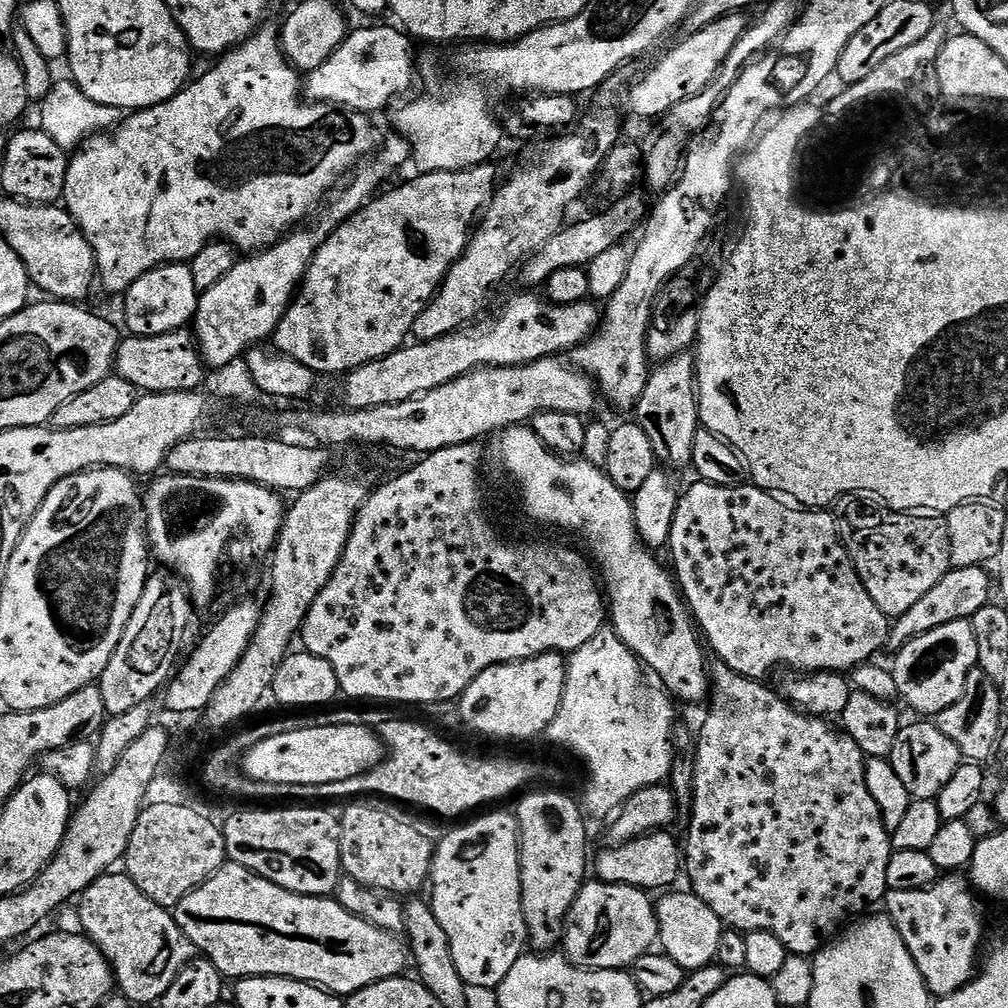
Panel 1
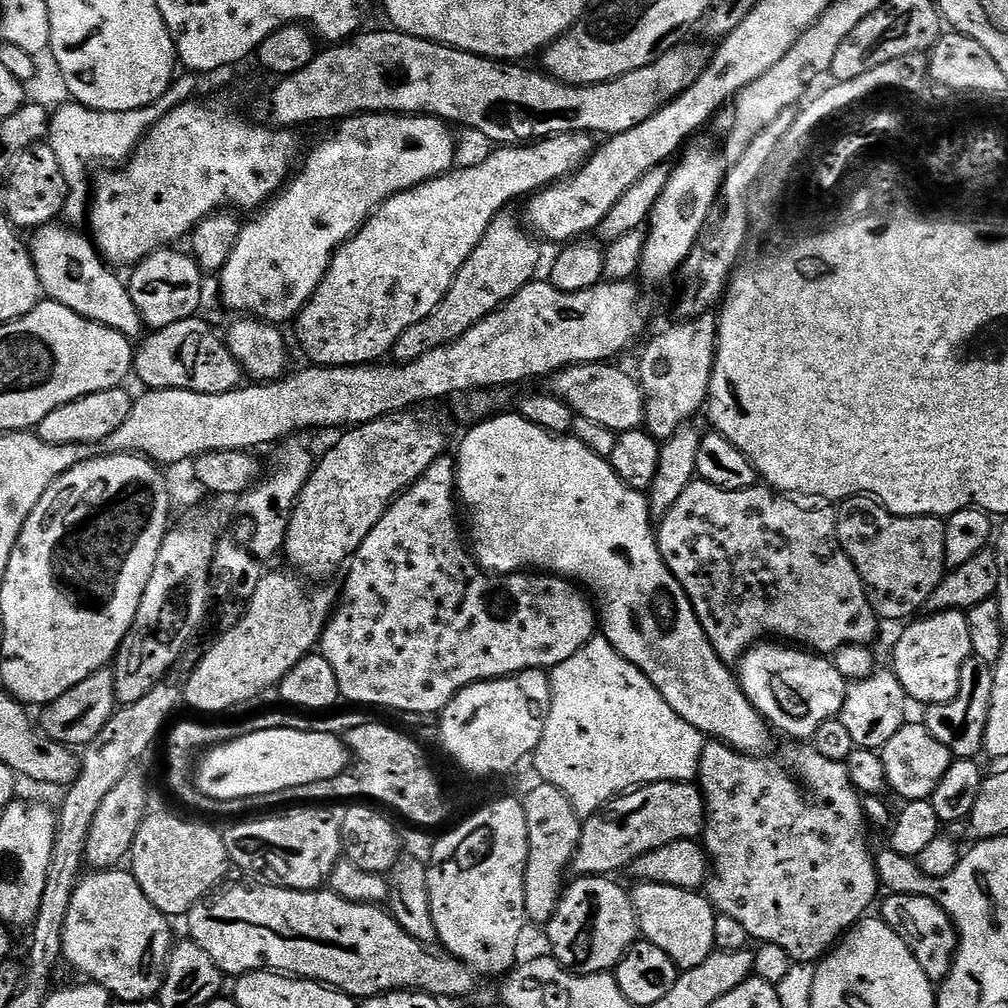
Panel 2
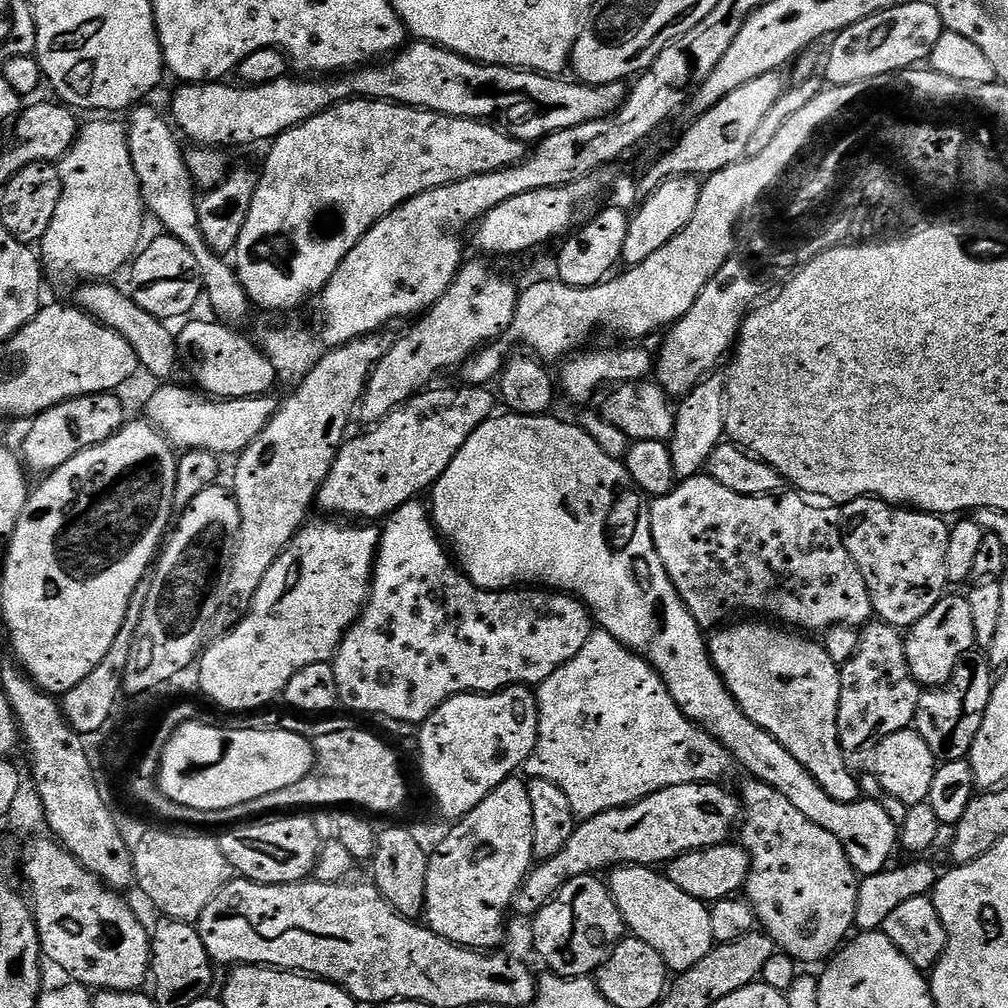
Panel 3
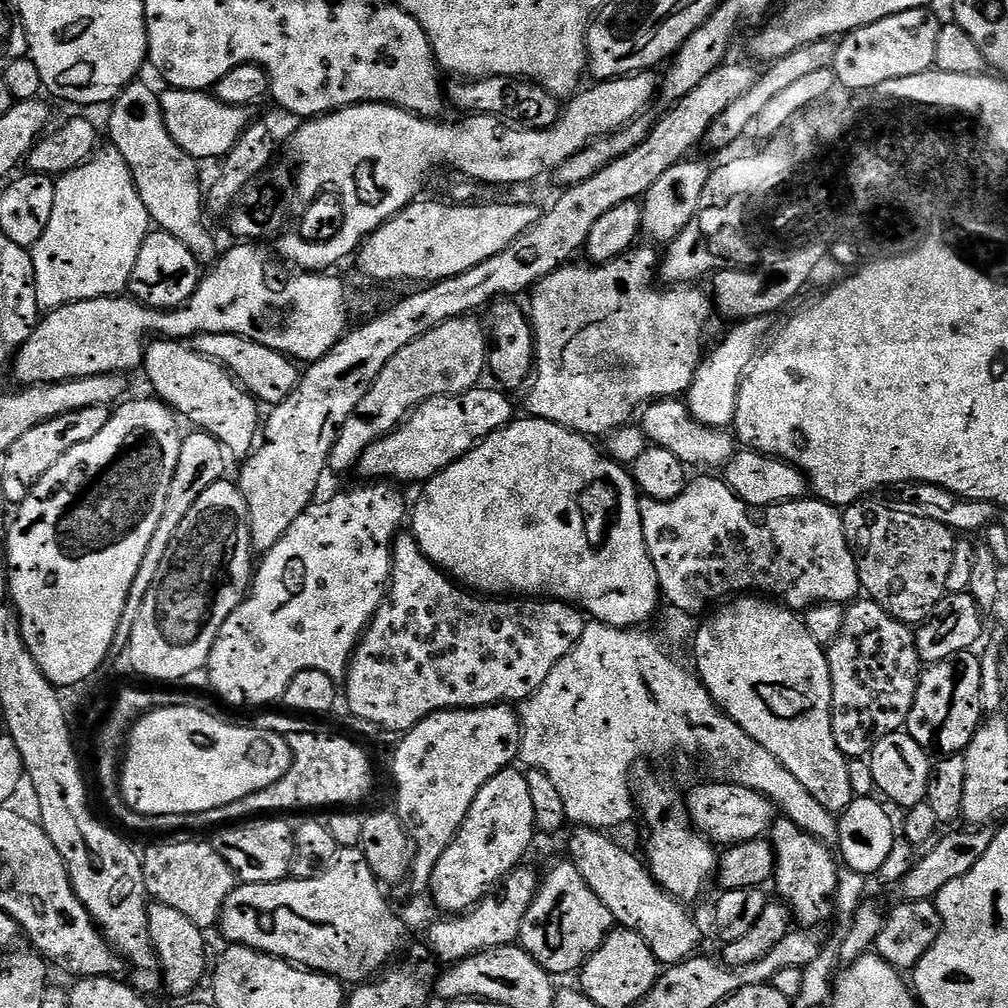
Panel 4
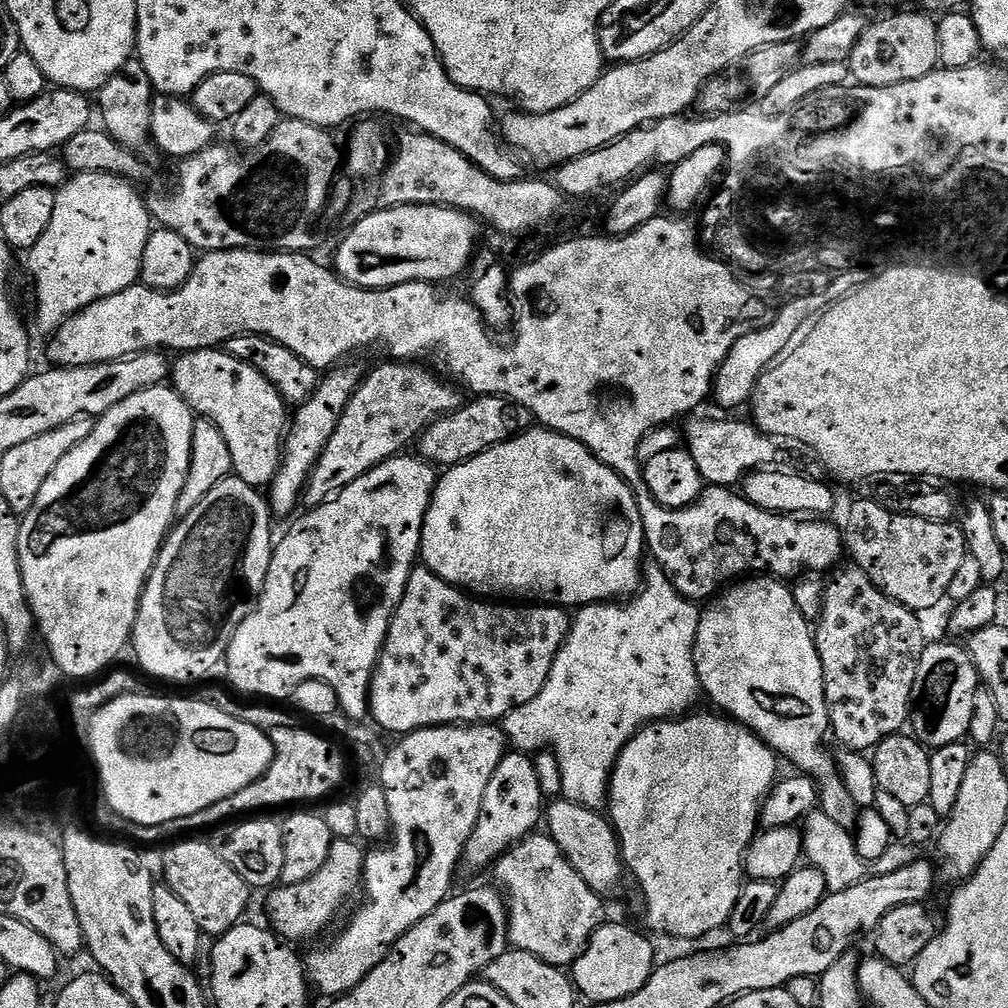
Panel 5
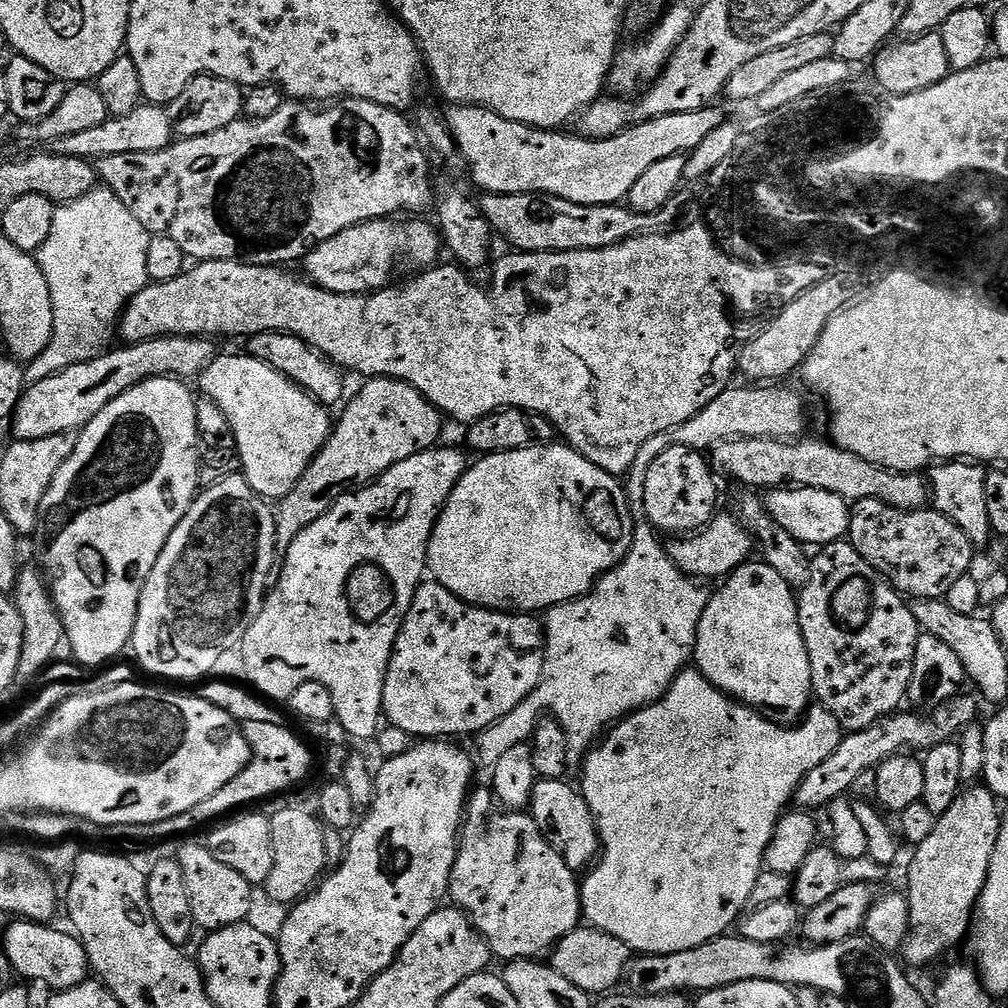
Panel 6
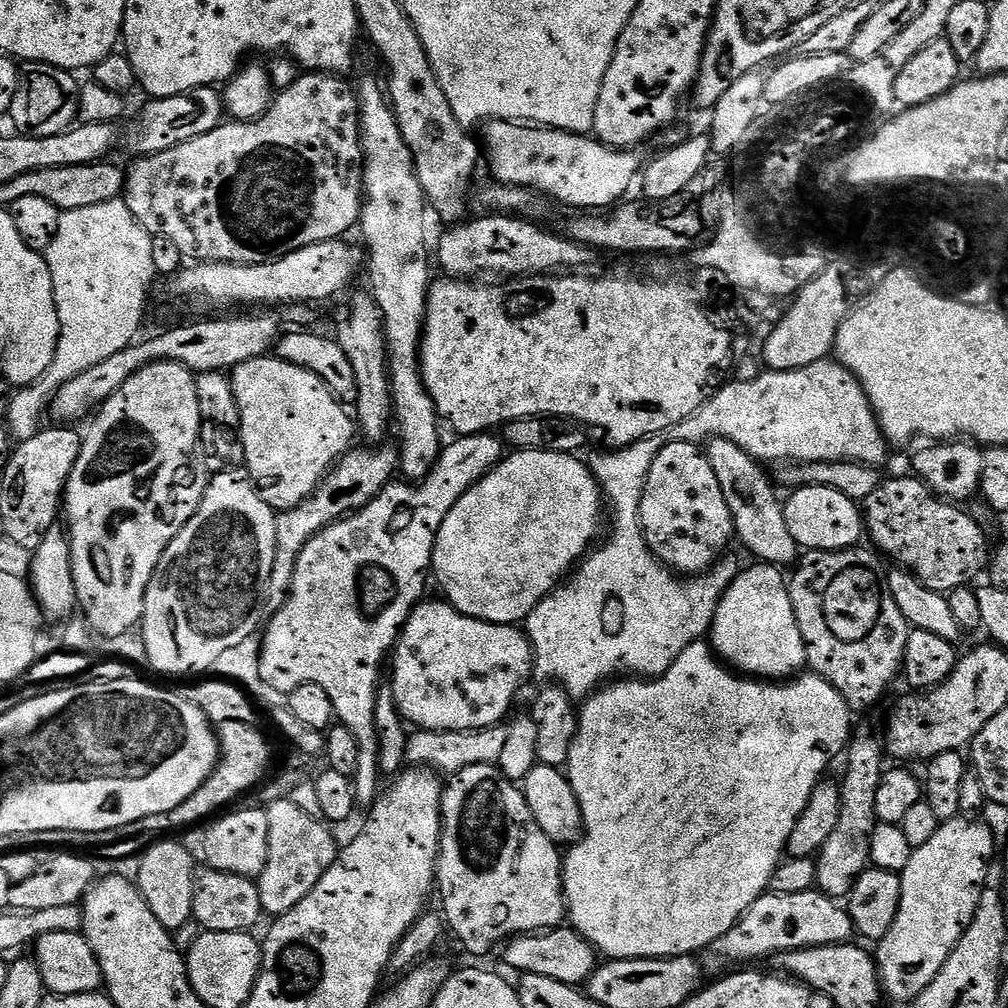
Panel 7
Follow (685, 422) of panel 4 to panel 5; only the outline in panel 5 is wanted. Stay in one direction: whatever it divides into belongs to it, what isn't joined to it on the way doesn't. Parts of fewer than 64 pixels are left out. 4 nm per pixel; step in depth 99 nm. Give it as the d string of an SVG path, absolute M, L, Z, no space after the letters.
M747 419L691 420L687 421L688 425L683 426L682 436L686 441L686 450L694 458L694 466L698 466L698 474L702 474L705 485L732 488L739 485L749 472L809 475L808 447L794 438L766 434Z

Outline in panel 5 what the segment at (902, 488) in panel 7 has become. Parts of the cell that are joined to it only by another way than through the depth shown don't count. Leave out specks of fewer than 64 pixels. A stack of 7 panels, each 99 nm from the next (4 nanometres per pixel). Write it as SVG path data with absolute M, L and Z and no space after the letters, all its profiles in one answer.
M861 498L849 510L848 521L842 524L842 535L847 555L852 555L851 563L865 572L870 582L874 582L874 586L886 594L886 598L894 598L894 602L917 614L925 614L940 603L945 603L954 573L969 556L968 539L964 537L963 527L959 523L903 516L867 498Z

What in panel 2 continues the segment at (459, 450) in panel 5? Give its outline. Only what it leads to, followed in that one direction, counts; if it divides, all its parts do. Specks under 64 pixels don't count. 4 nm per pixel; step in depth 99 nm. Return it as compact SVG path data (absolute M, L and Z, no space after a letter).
M409 410L407 412L397 412L395 416L383 416L377 420L371 420L365 424L358 425L357 428L347 429L343 433L344 436L324 457L315 461L310 478L302 486L300 497L296 500L296 505L292 511L292 517L288 523L286 536L284 538L284 547L282 549L282 556L285 556L291 567L295 569L301 577L309 578L308 576L328 576L331 572L336 572L345 567L351 561L352 555L358 550L358 546L362 546L362 542L366 542L366 534L370 534L370 530L374 530L374 526L378 526L378 518L382 518L382 514L391 506L392 501L396 497L401 496L408 487L414 482L418 482L418 478L422 478L422 474L426 474L426 470L430 470L430 466L434 466L434 462L438 457L445 455L448 449L448 436L444 433L444 428L440 424L435 424L432 420L427 420L424 416L415 416L415 411Z

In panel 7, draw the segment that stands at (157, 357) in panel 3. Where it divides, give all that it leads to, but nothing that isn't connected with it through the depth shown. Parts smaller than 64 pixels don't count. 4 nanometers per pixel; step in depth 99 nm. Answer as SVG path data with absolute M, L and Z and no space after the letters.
M275 355L259 356L256 360L242 362L242 366L231 369L230 379L234 398L238 402L242 422L242 446L246 471L254 481L260 496L276 512L285 512L298 506L324 477L332 471L336 461L353 447L354 420L343 403L314 374L305 368L294 366Z

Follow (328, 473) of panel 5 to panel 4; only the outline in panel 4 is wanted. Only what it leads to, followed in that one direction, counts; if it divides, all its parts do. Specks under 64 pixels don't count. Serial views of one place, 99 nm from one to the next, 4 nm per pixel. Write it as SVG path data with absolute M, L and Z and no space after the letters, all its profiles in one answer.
M467 314L442 322L442 326L410 342L410 346L402 346L402 350L382 366L382 374L374 378L366 398L358 402L356 412L338 434L328 459L331 471L348 472L351 468L353 471L360 463L360 455L371 444L390 434L430 398L457 396L483 381L480 379L486 376L490 343L485 325L483 328L476 319L475 315Z

